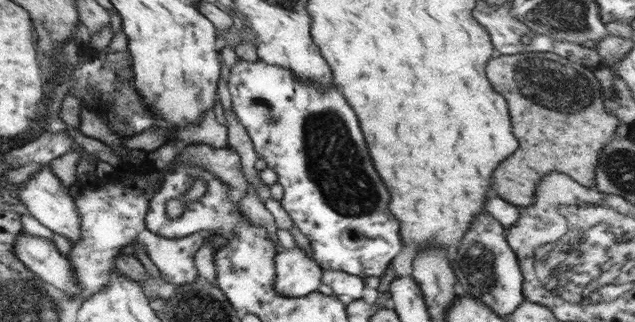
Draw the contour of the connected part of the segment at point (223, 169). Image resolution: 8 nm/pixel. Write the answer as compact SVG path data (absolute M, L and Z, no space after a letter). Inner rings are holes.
M187 145L179 152L179 161L183 165L199 165L211 171L221 183L229 185L229 201L237 203L247 193L247 181L241 169L241 157L231 147L215 149L211 145Z

